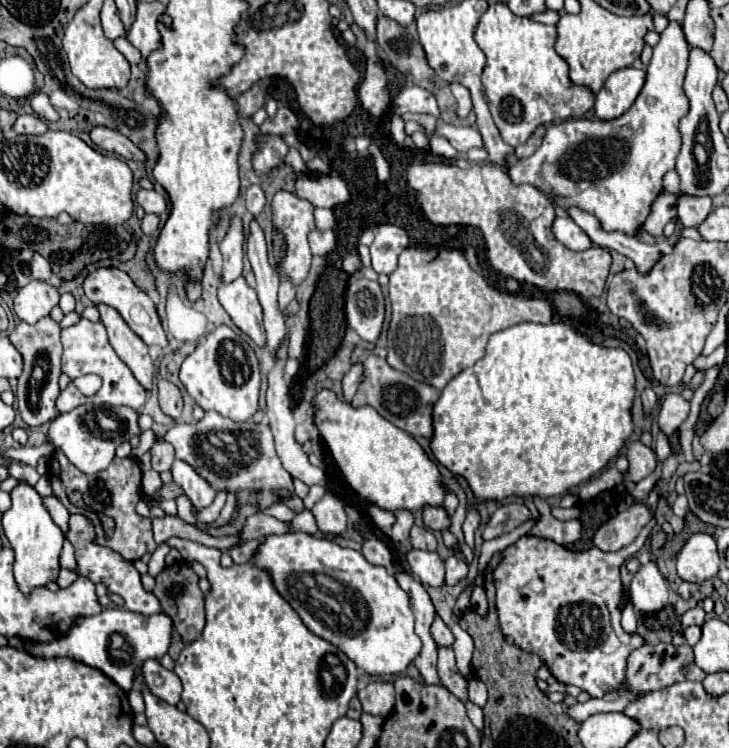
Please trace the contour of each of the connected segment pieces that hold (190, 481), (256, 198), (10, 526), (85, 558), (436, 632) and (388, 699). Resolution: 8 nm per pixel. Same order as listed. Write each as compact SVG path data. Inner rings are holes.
M175 460L171 472L173 472L173 480L185 490L193 506L197 506L199 510L211 506L217 490L203 476L199 476L191 464L183 460Z
M249 186L247 194L245 194L245 202L247 202L247 210L253 214L253 216L259 216L259 212L263 210L265 206L265 194L261 190L261 186Z
M21 480L21 484L11 492L11 500L13 500L13 506L3 514L3 530L5 530L5 536L7 536L13 552L15 552L15 580L17 580L19 588L25 594L29 594L33 588L39 588L39 586L45 586L51 580L57 580L57 574L59 574L59 552L61 552L61 546L63 546L63 532L51 520L49 512L41 504L41 496L27 482Z
M71 516L69 520L69 526L71 526L71 532L69 532L69 540L75 548L75 558L77 558L77 572L81 572L83 576L87 576L91 582L103 582L107 584L109 592L115 592L119 594L123 600L125 600L125 608L135 612L135 614L143 614L143 616L153 616L153 614L161 614L161 606L159 606L159 600L143 590L141 586L141 578L139 578L139 572L135 570L135 566L127 560L123 560L119 554L115 554L113 550L109 548L103 548L103 546L97 546L93 542L95 538L95 532L93 532L93 526L87 518L83 516Z
M435 614L435 618L433 618L433 624L431 624L431 636L433 636L433 640L439 644L439 646L451 646L453 644L453 634L451 634L451 630L449 630L449 626Z
M371 682L367 688L359 690L359 700L363 712L385 718L395 706L395 688L389 682Z

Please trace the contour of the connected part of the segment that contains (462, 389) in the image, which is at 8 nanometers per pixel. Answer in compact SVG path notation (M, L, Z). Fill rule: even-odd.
M521 322L515 326L509 326L501 332L495 332L487 342L487 352L481 360L477 360L473 366L459 372L441 392L441 398L433 406L433 438L431 438L431 450L435 458L447 466L455 476L465 476L471 490L475 492L477 500L503 500L509 496L557 496L565 494L569 488L579 486L581 482L589 480L597 472L601 472L607 462L619 454L625 440L633 432L633 418L631 418L631 406L635 396L635 372L629 354L623 348L605 348L599 344L593 344L587 336L583 336L579 330L575 330L569 324L563 322L551 322L551 324L537 324L537 322Z

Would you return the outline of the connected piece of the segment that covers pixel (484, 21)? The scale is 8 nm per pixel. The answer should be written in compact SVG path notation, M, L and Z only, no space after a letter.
M503 2L489 6L489 10L481 16L479 26L475 30L475 42L487 56L487 64L481 76L483 94L493 114L493 120L501 132L501 138L513 148L523 144L539 124L575 118L575 114L577 118L581 118L595 104L595 94L587 86L577 86L569 80L569 64L555 52L555 40L557 40L555 26L533 22L529 16L515 16Z

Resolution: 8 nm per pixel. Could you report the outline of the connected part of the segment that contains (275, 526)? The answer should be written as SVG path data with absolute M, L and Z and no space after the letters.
M263 512L247 518L247 524L241 528L241 542L249 542L259 536L269 536L269 534L285 534L291 530L289 522L281 522L273 516L267 516Z

